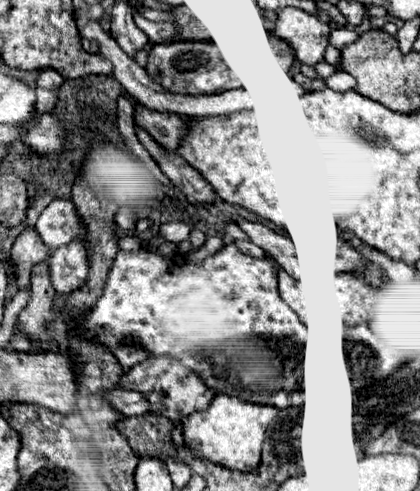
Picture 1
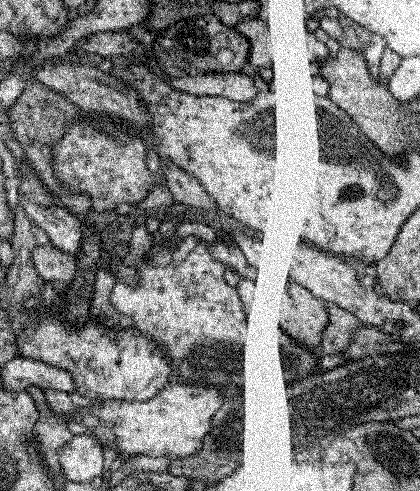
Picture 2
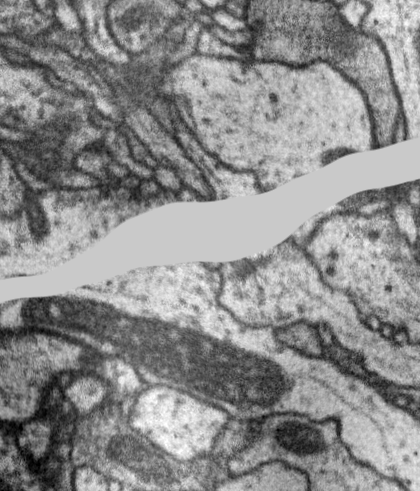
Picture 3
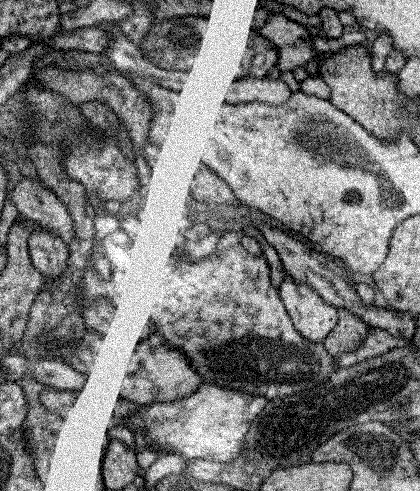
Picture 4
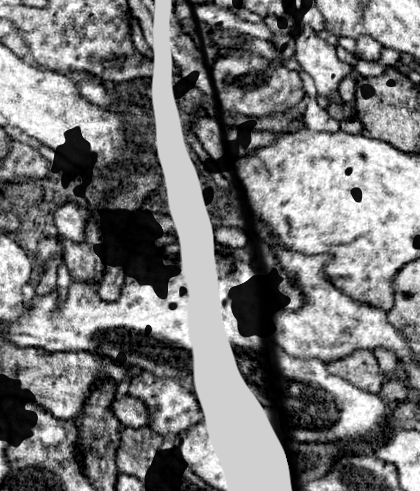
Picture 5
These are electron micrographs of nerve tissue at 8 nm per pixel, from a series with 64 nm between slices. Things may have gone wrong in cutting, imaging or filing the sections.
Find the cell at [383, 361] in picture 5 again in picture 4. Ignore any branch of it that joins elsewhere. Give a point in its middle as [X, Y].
[367, 293]

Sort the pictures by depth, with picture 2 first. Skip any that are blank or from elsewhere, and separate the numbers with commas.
2, 4, 1, 5, 3

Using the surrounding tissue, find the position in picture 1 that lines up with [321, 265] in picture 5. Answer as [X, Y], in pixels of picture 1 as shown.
[351, 219]

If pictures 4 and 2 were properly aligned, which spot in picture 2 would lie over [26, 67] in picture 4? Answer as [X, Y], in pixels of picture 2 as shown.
[36, 71]

